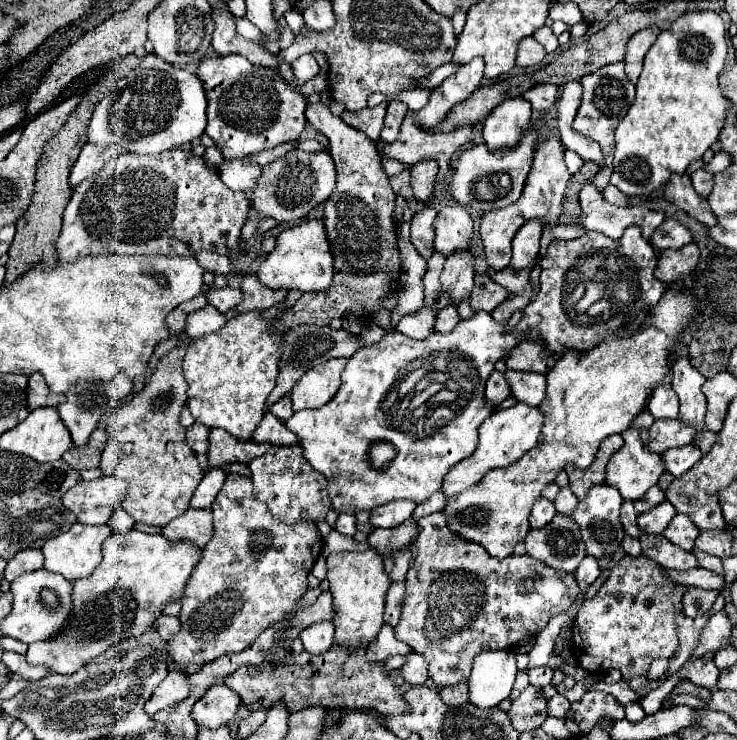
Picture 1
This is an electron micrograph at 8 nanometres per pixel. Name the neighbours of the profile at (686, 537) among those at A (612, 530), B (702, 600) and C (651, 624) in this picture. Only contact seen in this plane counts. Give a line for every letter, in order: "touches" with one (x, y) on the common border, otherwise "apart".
A: apart
B: apart
C: apart

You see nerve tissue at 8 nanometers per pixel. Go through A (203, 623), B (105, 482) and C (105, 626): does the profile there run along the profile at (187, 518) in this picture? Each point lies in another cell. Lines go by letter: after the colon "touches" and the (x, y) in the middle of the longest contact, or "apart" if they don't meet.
A: touches (213, 530)
B: apart
C: touches (181, 540)

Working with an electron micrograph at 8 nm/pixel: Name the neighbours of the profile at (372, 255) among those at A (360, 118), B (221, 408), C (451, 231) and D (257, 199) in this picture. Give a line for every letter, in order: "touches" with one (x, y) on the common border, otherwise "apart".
A: touches (357, 130)
B: touches (272, 333)
C: apart
D: touches (335, 174)

